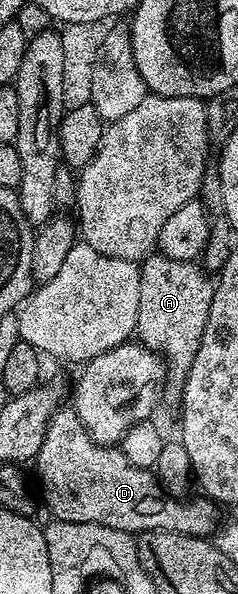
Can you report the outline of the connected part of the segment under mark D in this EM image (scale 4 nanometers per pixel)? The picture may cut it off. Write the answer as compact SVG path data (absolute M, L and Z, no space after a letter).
M71 406L57 407L50 418L34 467L51 515L58 520L101 524L129 534L181 532L205 538L218 527L218 508L213 501L199 498L183 504L185 501L166 491L149 469L130 466L119 447L94 442Z

